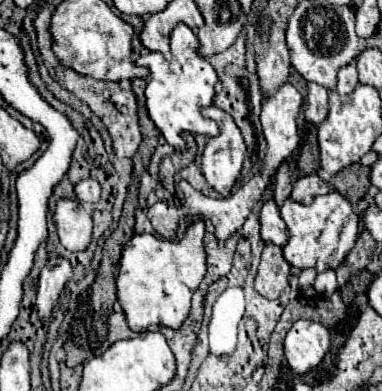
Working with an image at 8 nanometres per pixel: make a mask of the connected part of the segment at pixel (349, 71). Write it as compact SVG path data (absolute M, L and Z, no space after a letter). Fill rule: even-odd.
M354 62L342 66L338 70L338 82L336 82L336 92L338 94L350 94L354 88L358 86L358 78L356 78L356 66Z

